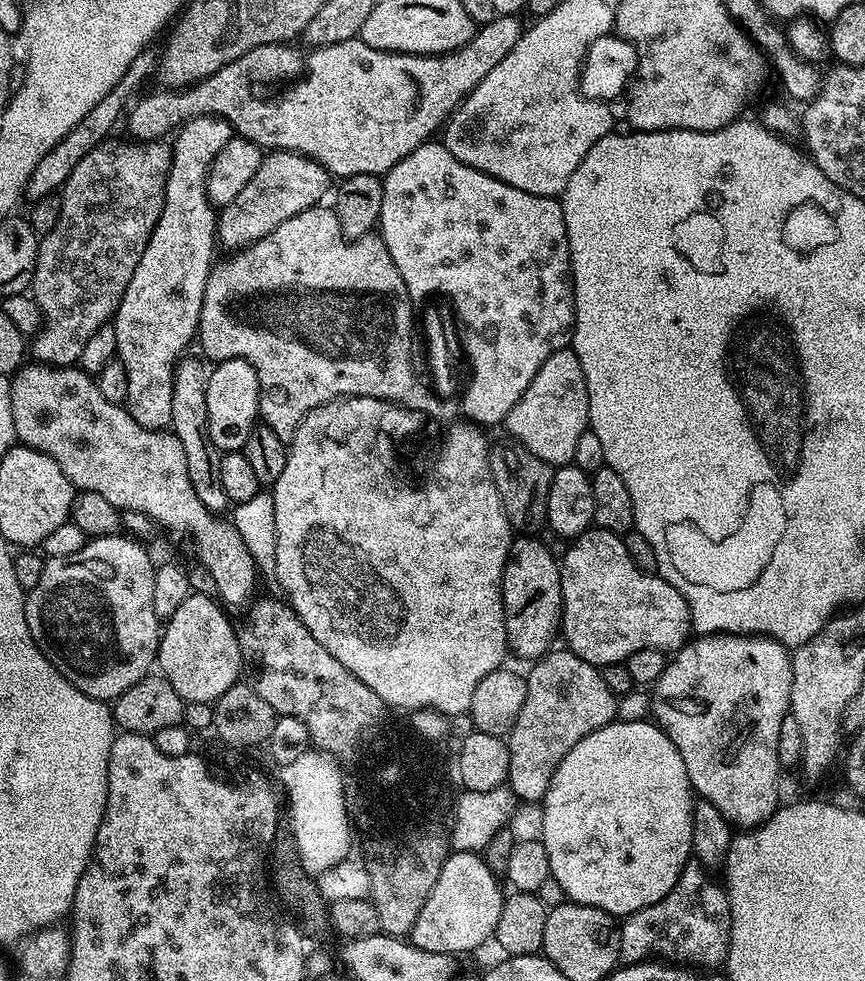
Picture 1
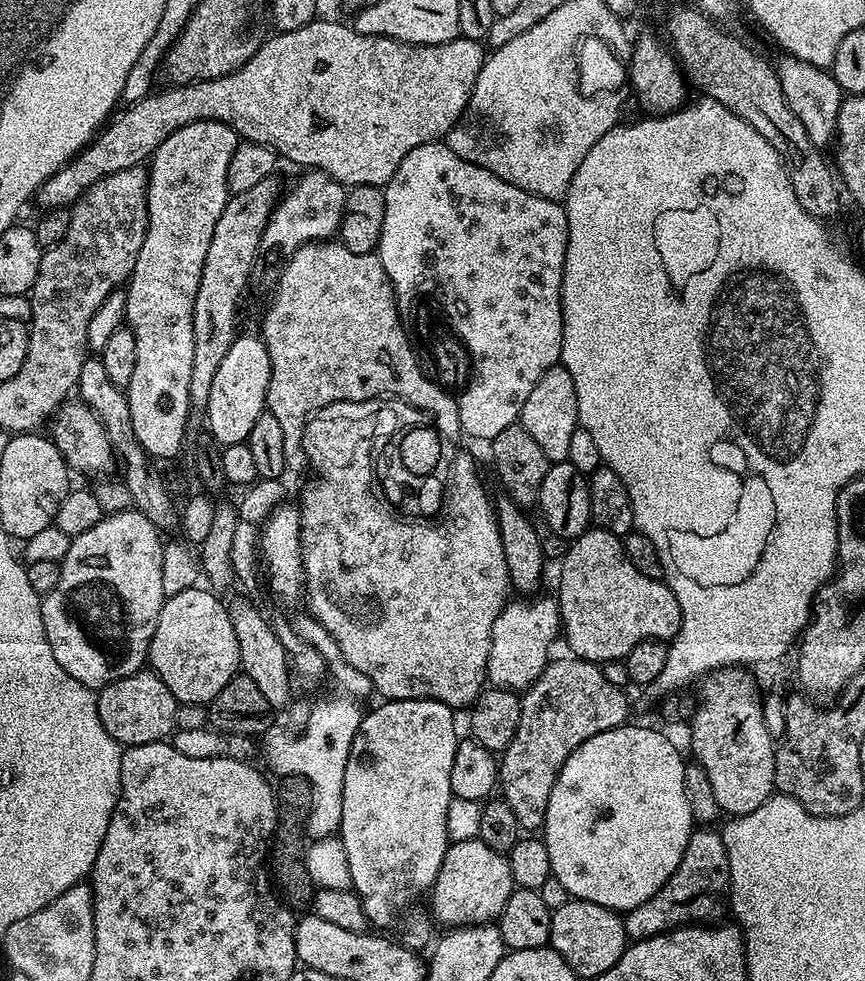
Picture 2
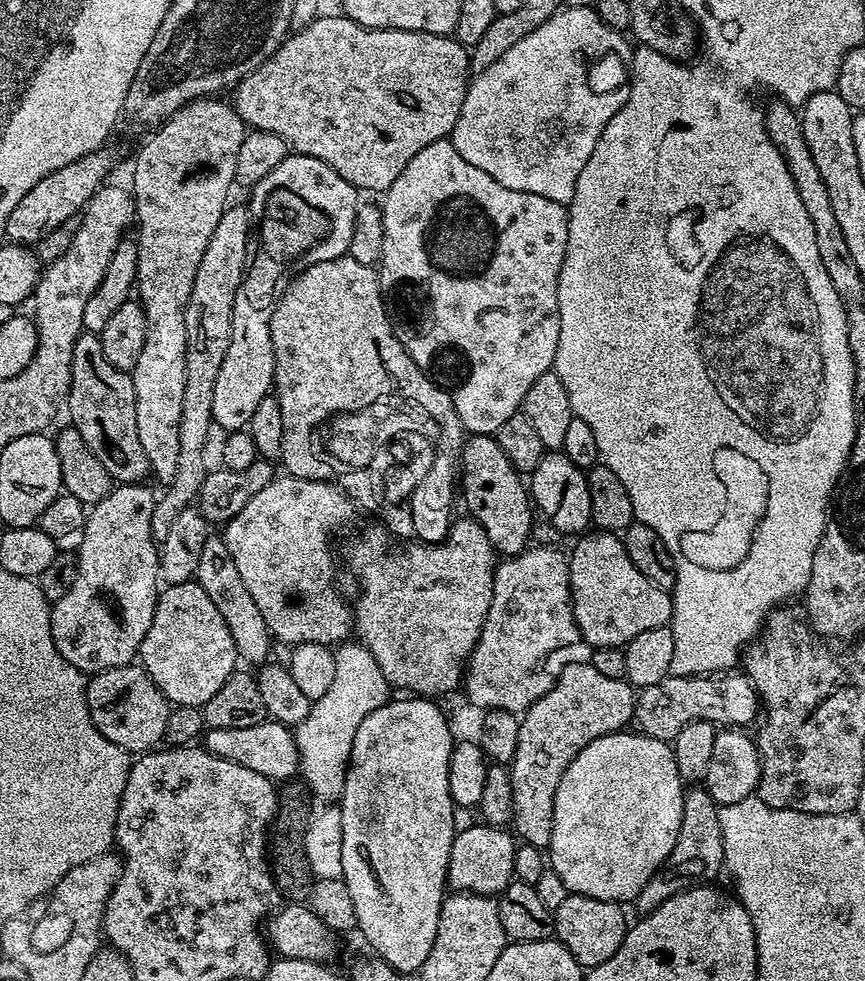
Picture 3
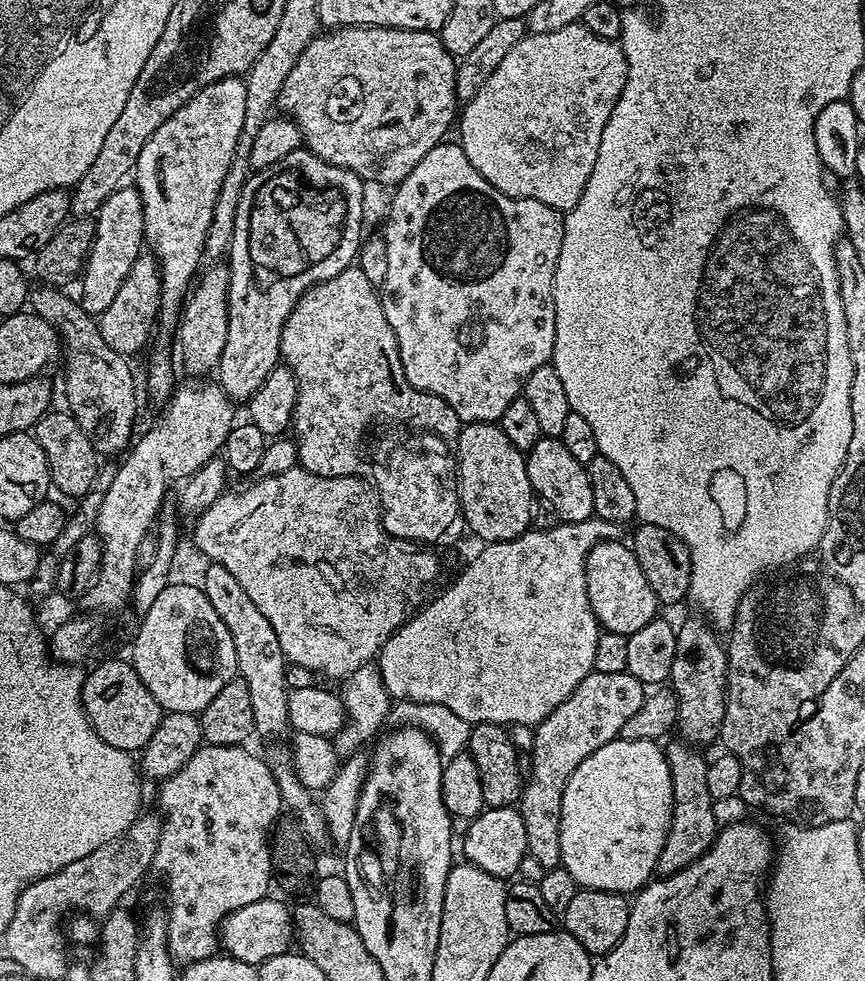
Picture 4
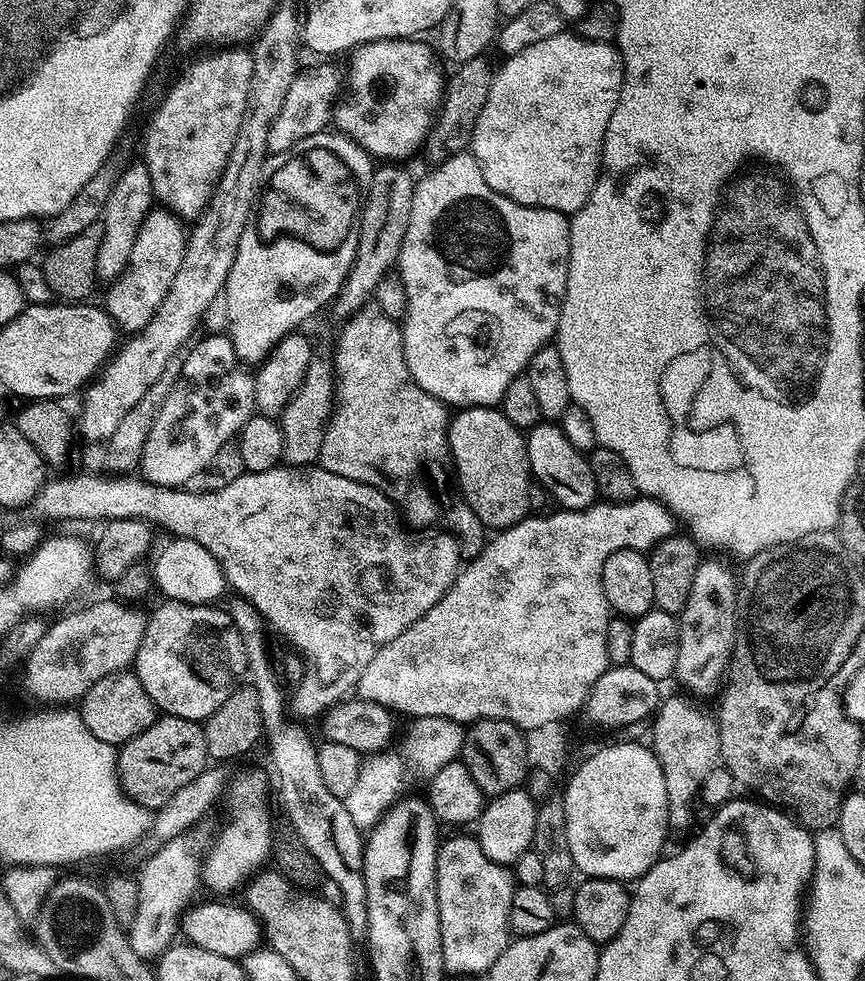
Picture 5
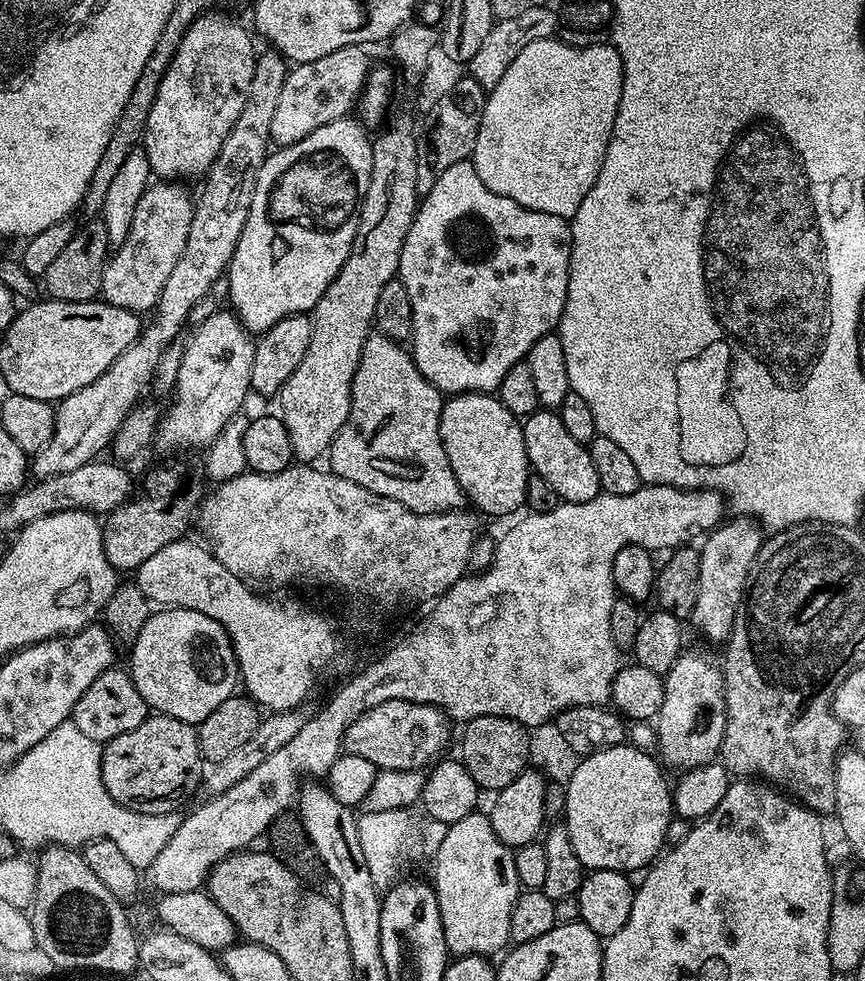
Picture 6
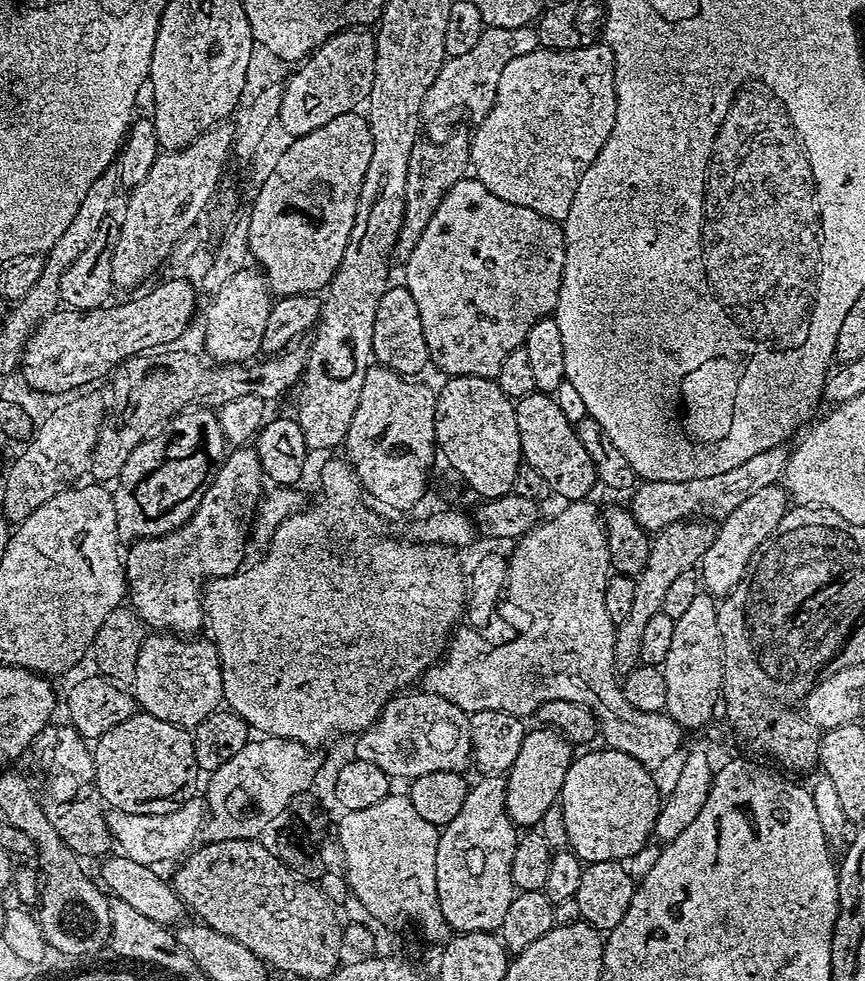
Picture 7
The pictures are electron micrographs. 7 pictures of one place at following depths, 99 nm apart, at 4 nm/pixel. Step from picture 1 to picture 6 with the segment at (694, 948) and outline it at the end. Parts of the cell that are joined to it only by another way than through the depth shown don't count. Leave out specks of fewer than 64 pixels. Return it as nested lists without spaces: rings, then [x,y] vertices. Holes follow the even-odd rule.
[[[684,650],[674,666],[663,673],[662,679],[662,706],[660,713],[654,718],[659,759],[669,769],[672,767],[680,768],[679,770],[713,763],[719,757],[726,730],[724,674],[721,665],[715,664],[704,652]]]

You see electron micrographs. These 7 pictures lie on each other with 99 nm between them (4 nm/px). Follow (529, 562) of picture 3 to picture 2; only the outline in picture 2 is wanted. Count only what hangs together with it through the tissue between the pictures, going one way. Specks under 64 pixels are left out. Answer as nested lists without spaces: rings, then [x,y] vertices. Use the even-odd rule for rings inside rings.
[[[555,595],[539,596],[532,598],[537,598],[537,600],[509,599],[498,614],[498,618],[494,618],[492,645],[488,655],[488,675],[486,677],[487,683],[491,687],[526,690],[533,682],[533,673],[538,674],[544,669],[550,656],[548,647],[555,642],[556,636],[558,640],[561,635],[562,621],[557,597]]]

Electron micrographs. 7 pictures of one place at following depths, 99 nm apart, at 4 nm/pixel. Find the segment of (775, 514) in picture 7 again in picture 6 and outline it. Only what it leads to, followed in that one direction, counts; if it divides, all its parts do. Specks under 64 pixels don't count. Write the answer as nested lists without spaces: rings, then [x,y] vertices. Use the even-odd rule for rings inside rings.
[[[743,514],[721,523],[715,530],[707,533],[704,548],[699,549],[700,569],[697,580],[697,600],[694,602],[690,624],[693,624],[708,640],[727,641],[732,633],[732,623],[738,606],[748,587],[748,571],[754,558],[760,553],[762,528],[752,517]]]

